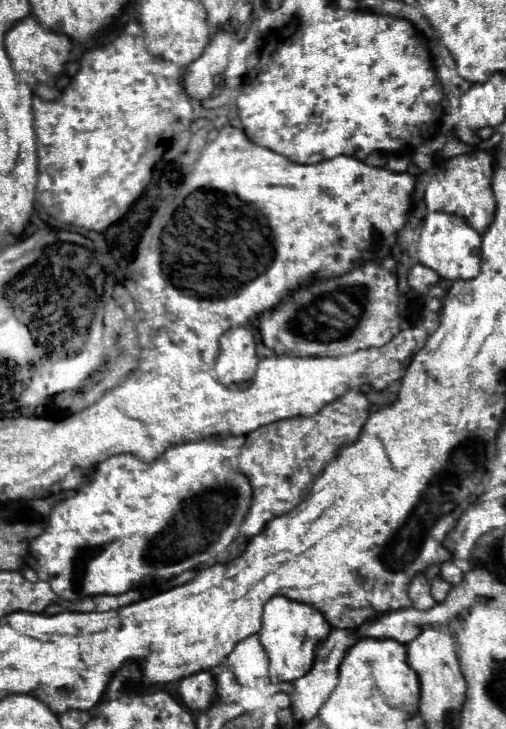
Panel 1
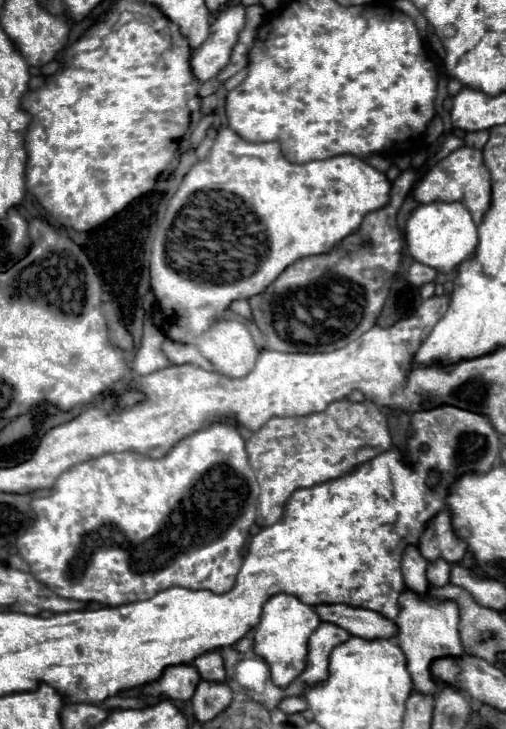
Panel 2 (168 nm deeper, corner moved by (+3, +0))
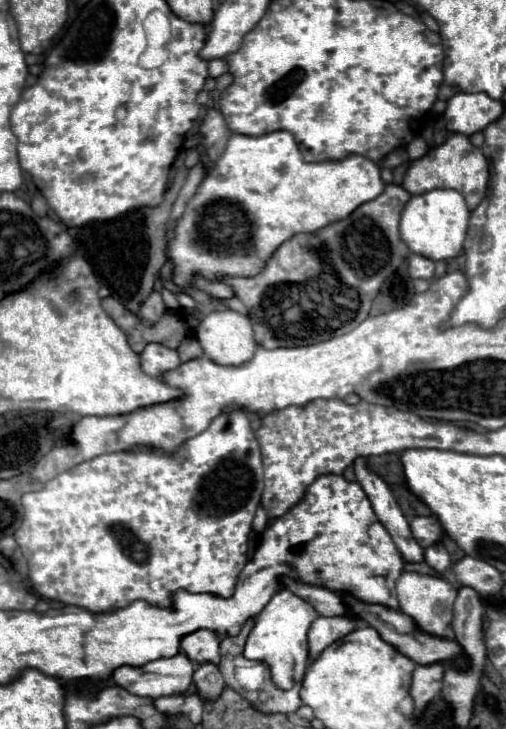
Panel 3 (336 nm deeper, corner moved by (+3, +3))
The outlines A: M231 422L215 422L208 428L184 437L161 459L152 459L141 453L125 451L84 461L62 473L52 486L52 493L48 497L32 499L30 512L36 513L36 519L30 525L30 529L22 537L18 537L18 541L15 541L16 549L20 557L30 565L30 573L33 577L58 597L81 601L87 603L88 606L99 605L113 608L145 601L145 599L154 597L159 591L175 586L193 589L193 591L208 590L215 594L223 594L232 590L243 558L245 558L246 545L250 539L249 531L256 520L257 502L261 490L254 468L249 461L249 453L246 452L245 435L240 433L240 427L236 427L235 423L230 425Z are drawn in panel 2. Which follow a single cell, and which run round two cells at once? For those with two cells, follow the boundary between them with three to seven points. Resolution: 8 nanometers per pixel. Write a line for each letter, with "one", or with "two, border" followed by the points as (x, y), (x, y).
A: one

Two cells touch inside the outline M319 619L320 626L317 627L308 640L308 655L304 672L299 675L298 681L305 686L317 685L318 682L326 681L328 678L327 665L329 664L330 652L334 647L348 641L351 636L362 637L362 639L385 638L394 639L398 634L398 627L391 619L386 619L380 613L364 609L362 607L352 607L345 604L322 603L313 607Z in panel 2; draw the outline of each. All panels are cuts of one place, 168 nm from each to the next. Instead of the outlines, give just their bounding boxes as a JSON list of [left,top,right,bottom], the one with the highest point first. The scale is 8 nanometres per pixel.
[[313,603,398,640],[298,622,350,687]]

